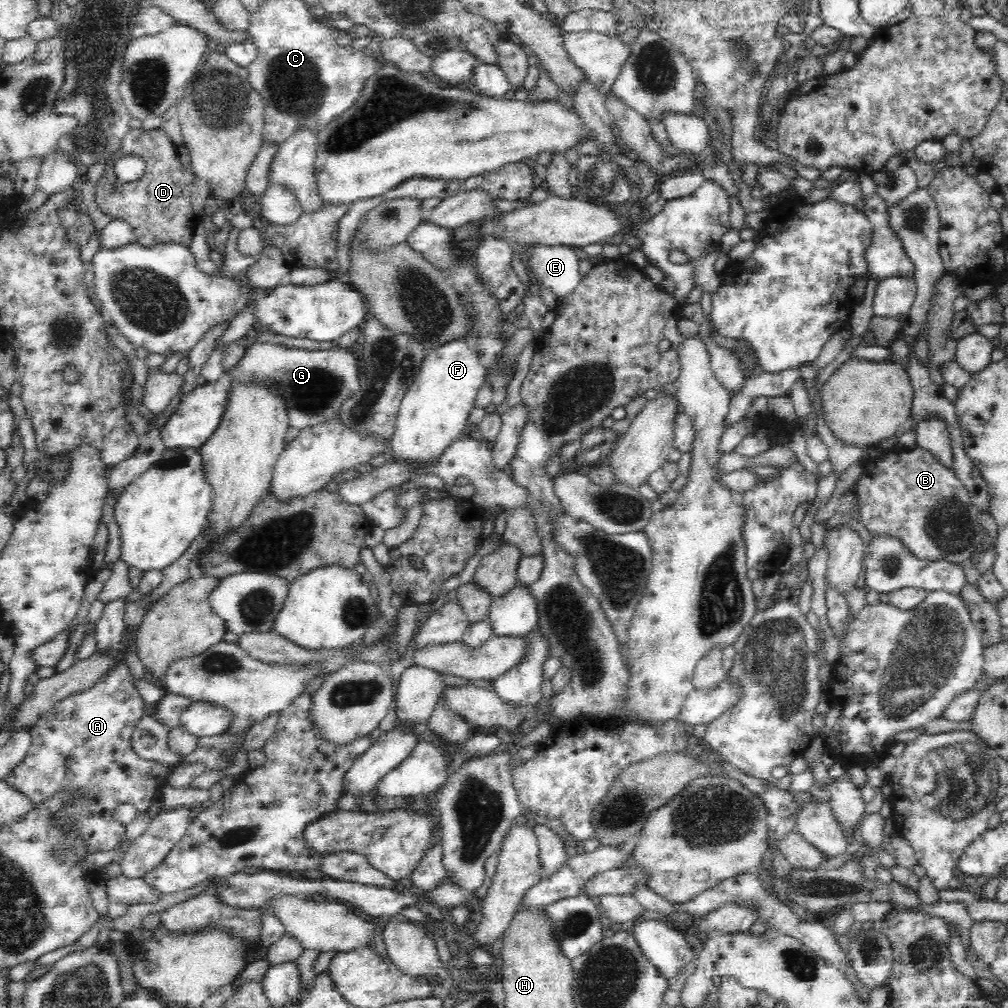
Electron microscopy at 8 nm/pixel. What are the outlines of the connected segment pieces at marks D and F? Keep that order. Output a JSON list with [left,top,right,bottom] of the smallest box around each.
[[95,128,211,247],[390,339,487,461]]

